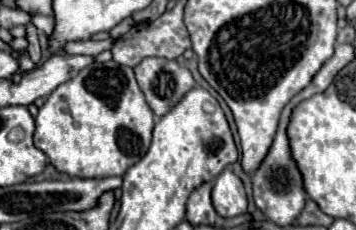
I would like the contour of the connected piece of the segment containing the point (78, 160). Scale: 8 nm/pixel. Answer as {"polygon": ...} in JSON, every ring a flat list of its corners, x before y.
{"polygon":[[113,60,83,68,73,80,61,84,51,92,45,104,39,108,35,118,35,146,45,152,49,162,57,168,57,172,75,176,75,178,103,178,103,176,123,176,129,166,139,162,153,138,153,112,145,102,145,96,135,80,133,68,121,66]]}

